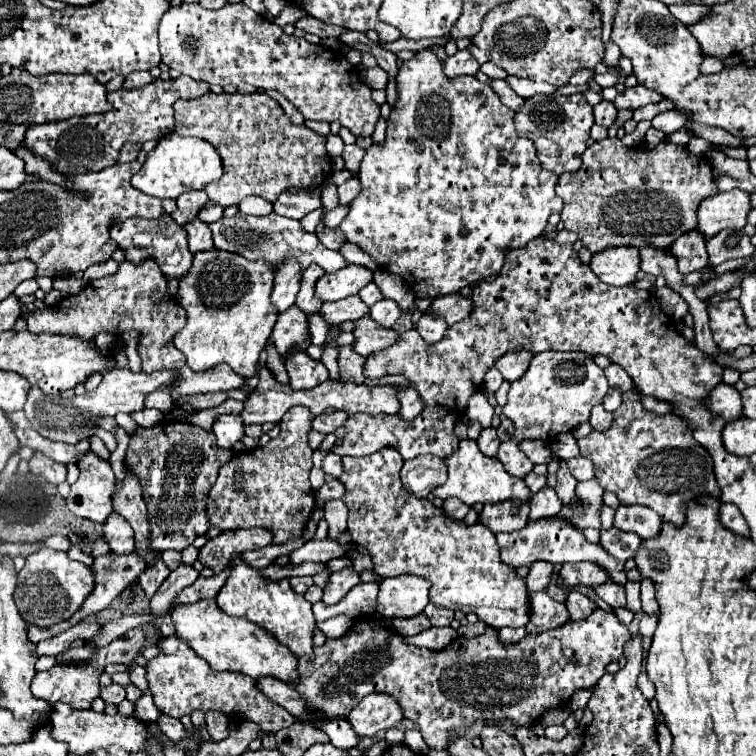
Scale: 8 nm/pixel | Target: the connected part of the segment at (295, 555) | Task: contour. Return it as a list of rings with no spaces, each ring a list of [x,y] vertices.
[[[324,538],[324,540],[308,540],[302,548],[294,550],[290,554],[290,564],[302,564],[302,562],[328,562],[332,558],[342,558],[346,554],[346,550],[332,538]]]

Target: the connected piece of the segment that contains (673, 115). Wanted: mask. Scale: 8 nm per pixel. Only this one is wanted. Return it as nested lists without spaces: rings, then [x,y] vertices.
[[[668,110],[668,112],[658,114],[658,116],[652,120],[652,128],[662,130],[664,134],[672,134],[674,130],[686,130],[686,124],[688,124],[688,122],[690,122],[688,116],[680,114],[678,110]]]

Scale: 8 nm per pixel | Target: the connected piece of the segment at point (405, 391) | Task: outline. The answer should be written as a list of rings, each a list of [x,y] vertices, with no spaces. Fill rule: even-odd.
[[[398,386],[398,398],[404,398],[404,400],[400,400],[402,402],[402,410],[400,410],[400,418],[402,420],[410,422],[410,420],[414,420],[414,418],[418,418],[422,414],[424,400],[418,396],[416,390]]]

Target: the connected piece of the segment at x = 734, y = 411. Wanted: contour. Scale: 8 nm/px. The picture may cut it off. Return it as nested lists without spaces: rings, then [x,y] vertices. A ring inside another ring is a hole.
[[[720,382],[712,390],[712,394],[708,398],[708,406],[728,422],[742,416],[742,412],[740,412],[740,406],[742,406],[740,392],[734,386],[726,386],[724,382]]]

